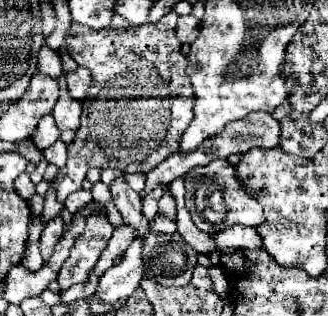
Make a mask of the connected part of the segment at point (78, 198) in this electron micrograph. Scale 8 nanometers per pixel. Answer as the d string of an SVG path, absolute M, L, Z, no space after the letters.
M79 190L79 192L73 192L71 196L67 196L65 200L65 208L71 212L71 216L75 216L79 212L79 208L83 208L85 204L91 202L91 192L87 190Z

